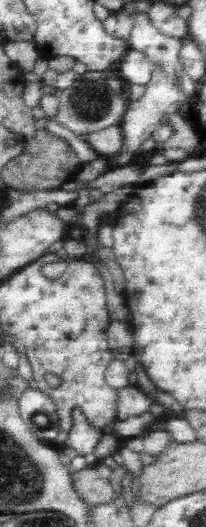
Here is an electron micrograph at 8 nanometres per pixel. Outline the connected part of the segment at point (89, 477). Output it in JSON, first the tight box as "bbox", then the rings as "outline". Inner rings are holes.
{"bbox":[70,466,114,506],"outline":[[[86,466],[71,471],[70,477],[76,495],[88,506],[109,502],[114,498],[112,486],[97,474],[96,468]]]}

